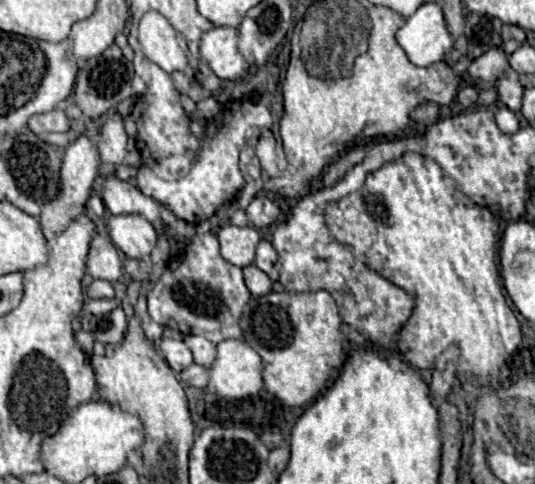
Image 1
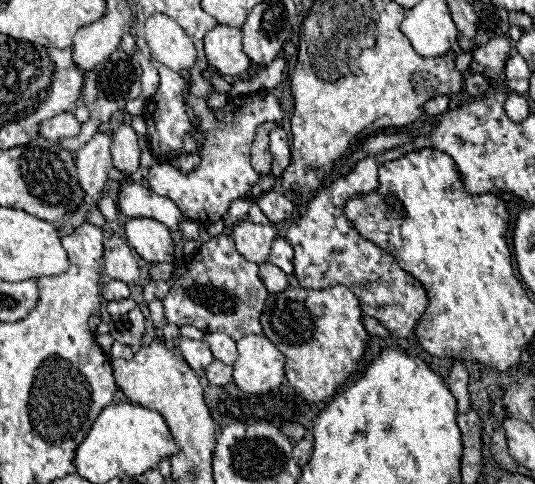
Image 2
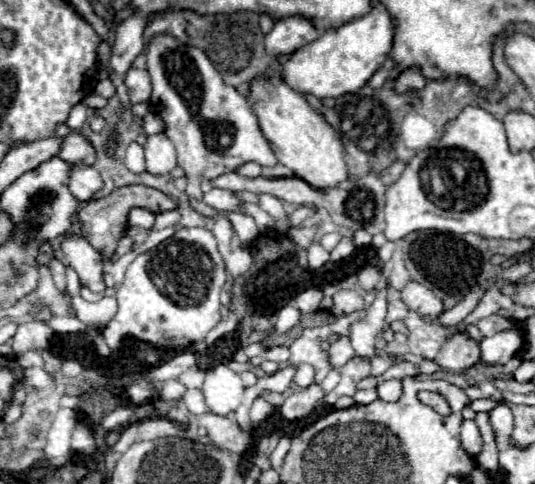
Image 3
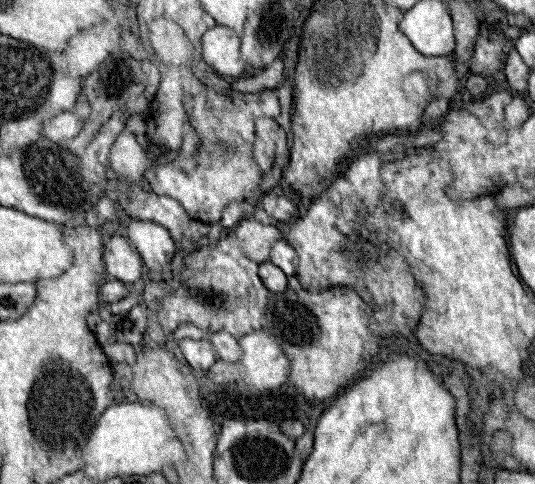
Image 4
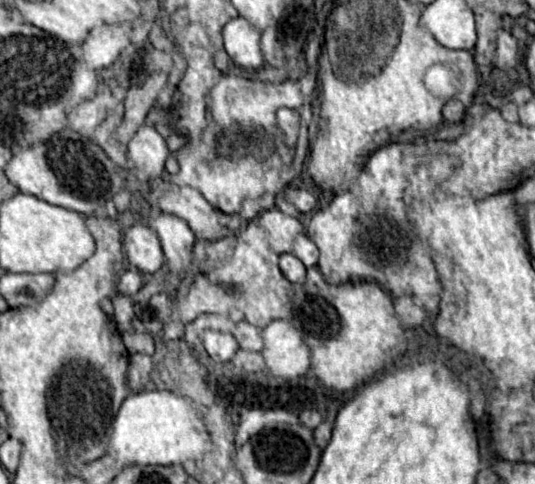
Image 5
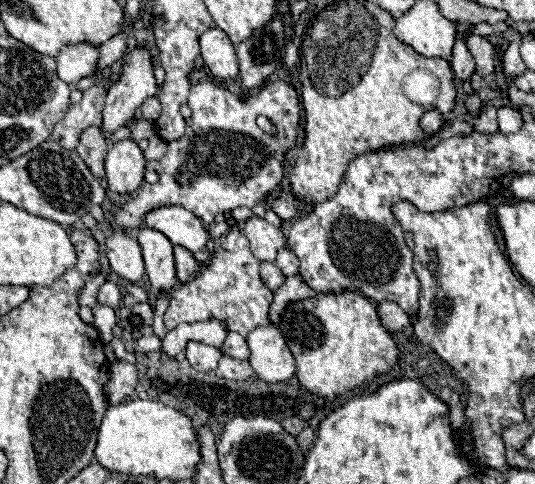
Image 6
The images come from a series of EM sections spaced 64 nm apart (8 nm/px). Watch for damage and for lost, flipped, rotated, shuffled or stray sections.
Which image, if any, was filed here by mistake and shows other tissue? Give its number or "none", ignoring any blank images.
3

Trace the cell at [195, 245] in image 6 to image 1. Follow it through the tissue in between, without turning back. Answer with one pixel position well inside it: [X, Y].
[119, 198]

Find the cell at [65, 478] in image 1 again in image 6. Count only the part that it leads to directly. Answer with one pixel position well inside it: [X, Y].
[142, 438]

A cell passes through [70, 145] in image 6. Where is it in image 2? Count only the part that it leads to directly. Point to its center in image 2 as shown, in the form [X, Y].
[66, 125]

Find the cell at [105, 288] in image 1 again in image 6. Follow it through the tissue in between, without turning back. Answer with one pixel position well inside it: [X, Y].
[109, 294]

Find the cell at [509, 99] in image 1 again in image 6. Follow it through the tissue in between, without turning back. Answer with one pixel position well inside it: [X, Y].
[513, 61]

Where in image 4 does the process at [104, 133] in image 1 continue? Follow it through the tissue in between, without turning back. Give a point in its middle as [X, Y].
[128, 160]

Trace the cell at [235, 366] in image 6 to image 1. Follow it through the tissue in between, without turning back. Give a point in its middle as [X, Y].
[196, 377]

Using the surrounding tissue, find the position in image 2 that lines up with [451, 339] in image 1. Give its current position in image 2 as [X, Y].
[469, 327]

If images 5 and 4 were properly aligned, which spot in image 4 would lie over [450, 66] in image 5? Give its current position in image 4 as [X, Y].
[428, 73]

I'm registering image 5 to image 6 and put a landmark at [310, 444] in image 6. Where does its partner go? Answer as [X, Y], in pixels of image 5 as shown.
[328, 436]

